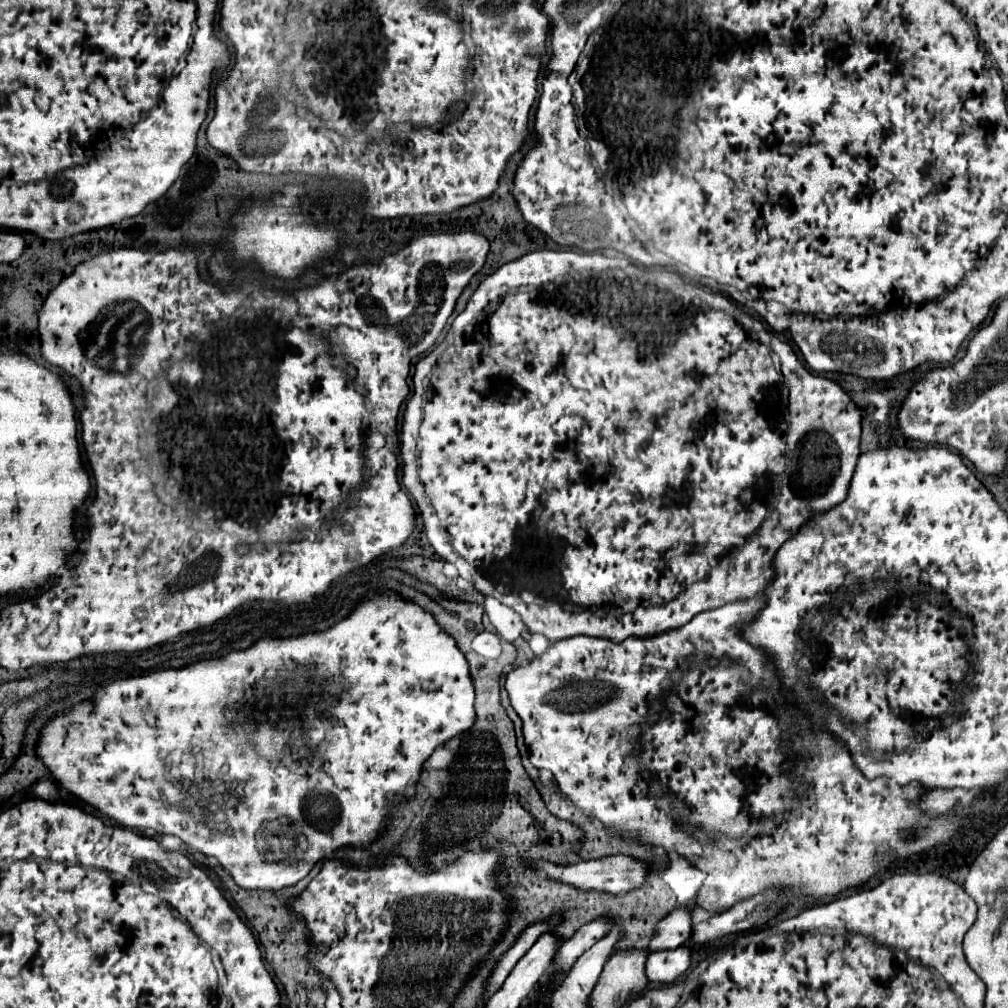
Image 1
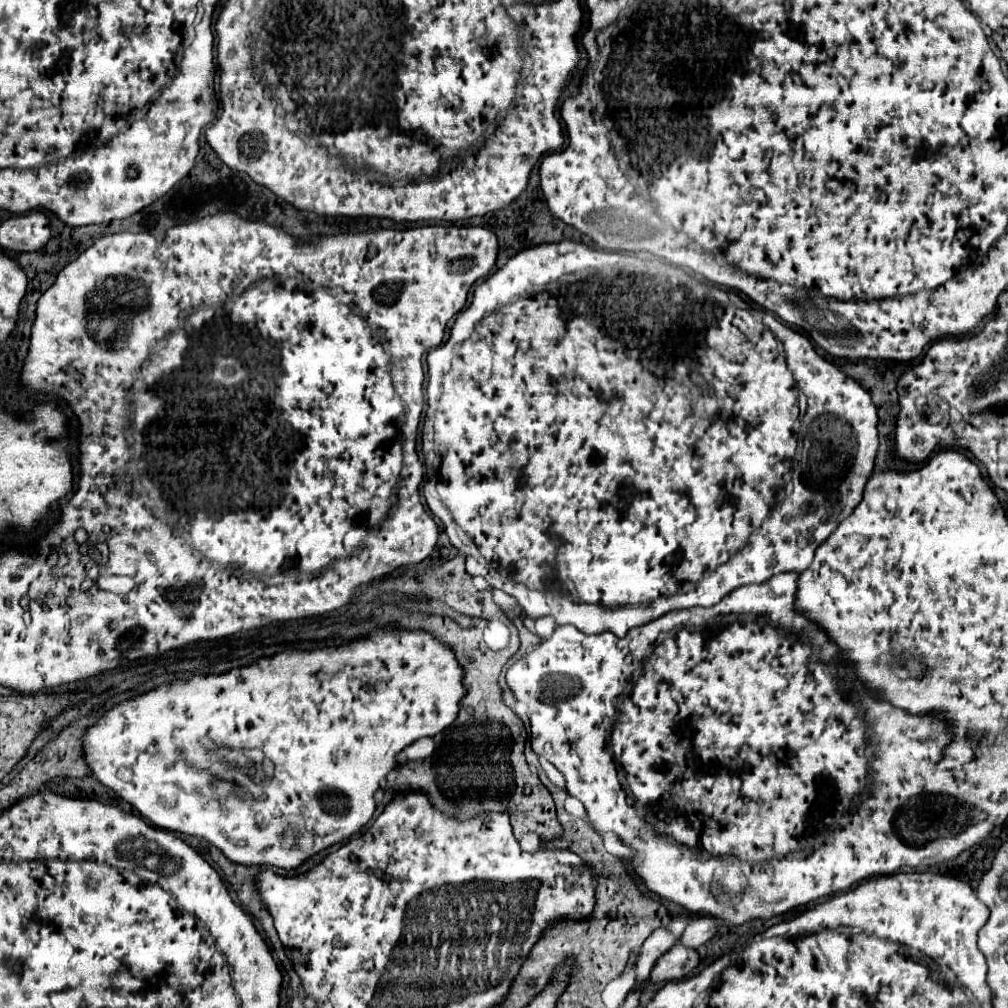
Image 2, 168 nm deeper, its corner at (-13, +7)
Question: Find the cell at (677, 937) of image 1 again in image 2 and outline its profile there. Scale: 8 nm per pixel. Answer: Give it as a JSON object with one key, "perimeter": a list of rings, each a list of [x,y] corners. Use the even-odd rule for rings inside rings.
{"perimeter":[[[659,927],[657,931],[651,933],[651,937],[643,943],[641,959],[639,959],[639,963],[637,963],[637,983],[643,983],[643,981],[649,977],[655,961],[657,961],[665,951],[669,951],[669,947],[673,947],[675,943],[679,943],[679,937],[673,935],[673,933],[671,933],[669,929],[665,929],[665,927]]]}

